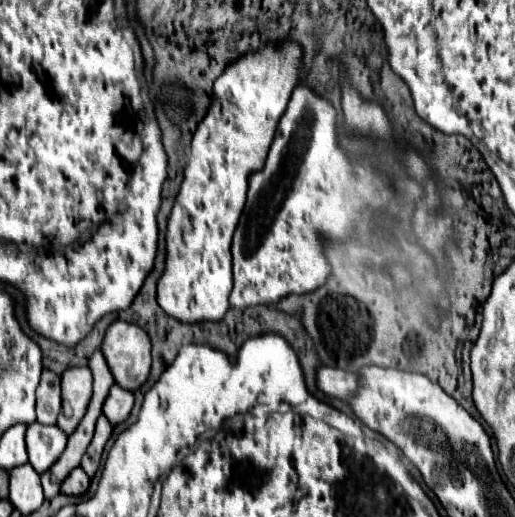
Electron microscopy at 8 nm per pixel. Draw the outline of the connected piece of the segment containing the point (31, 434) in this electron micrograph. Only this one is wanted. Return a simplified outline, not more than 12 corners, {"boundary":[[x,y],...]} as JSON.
{"boundary":[[30,424],[26,450],[42,474],[60,458],[66,434],[58,426]]}

